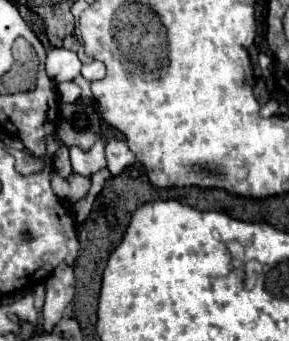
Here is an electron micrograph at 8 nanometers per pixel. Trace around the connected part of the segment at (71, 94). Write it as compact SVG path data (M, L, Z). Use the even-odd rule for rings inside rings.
M59 82L57 84L57 94L61 102L75 102L81 94L81 88L75 82Z

